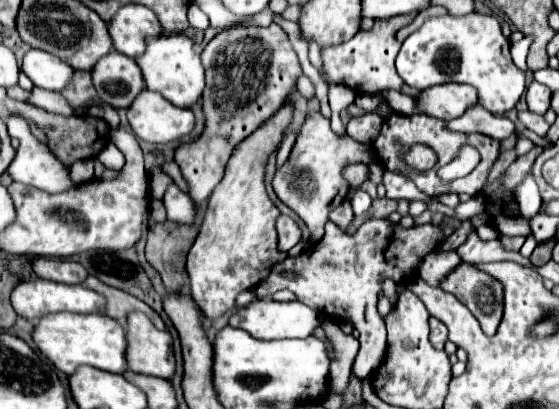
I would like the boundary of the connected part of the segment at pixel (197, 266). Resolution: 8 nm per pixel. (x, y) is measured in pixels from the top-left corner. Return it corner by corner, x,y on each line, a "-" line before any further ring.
285,102
273,118
269,118
261,128
257,128
257,132
247,136
233,150
221,184
217,184
209,196
203,224
187,254
191,296
209,320
215,320
235,308
237,296
261,284
269,276
273,264
283,260
283,254
277,248
275,230
275,222
281,212
267,196
263,172
267,156
281,144
281,132
291,122
291,112
291,104

